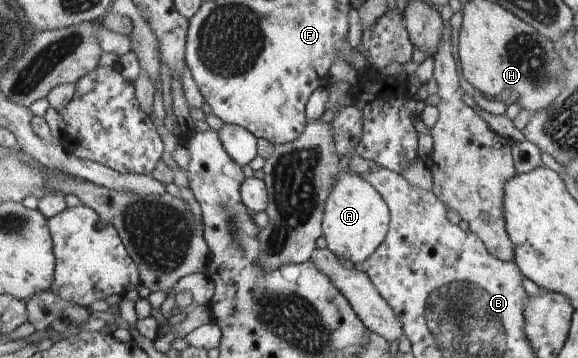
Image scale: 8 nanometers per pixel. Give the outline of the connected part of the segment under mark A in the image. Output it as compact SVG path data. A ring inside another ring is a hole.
M348 167L340 169L340 175L332 185L330 197L327 199L323 217L323 237L327 247L339 258L344 257L360 268L384 243L390 229L392 215L380 191L370 181L366 181L362 174L346 168Z

